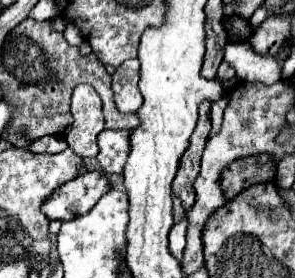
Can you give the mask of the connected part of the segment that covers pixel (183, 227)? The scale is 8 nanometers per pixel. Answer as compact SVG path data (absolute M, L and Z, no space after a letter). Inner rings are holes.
M187 214L171 228L169 232L169 250L171 254L181 262L183 260L183 250L185 250L185 238L187 238Z

